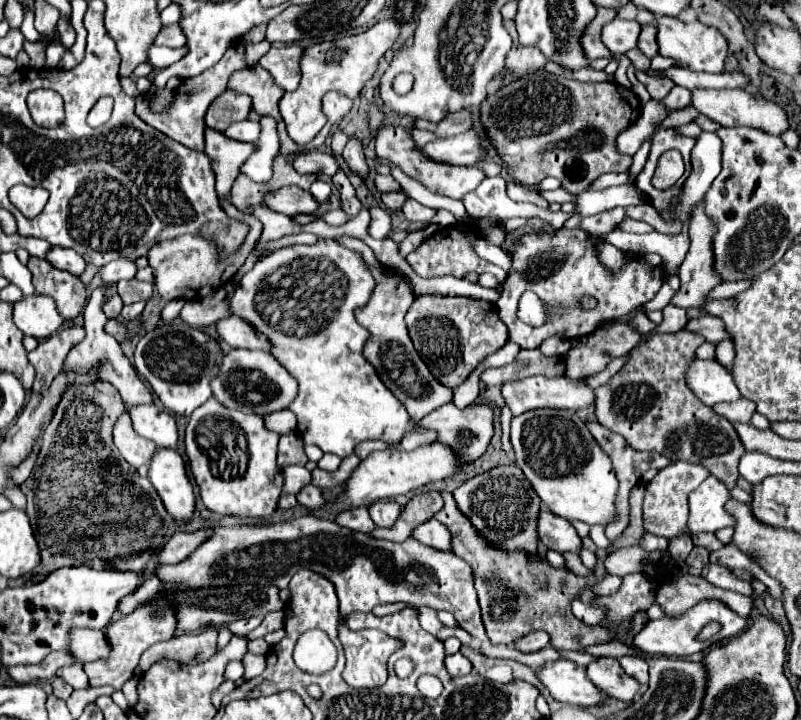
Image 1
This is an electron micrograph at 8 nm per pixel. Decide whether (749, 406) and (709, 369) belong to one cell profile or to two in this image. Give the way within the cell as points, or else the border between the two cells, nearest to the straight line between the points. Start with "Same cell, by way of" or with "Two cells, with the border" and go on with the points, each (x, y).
Two cells, with the border (712, 407), (716, 404), (740, 400), (742, 396)

